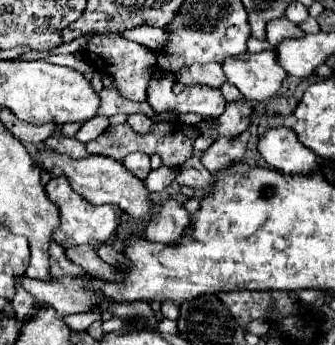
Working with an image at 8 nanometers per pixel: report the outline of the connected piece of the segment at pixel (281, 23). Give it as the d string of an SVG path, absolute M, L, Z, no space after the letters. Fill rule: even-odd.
M278 17L278 21L270 21L270 25L266 25L266 39L274 47L286 37L302 37L302 35L304 31L298 25L286 21L286 17Z

